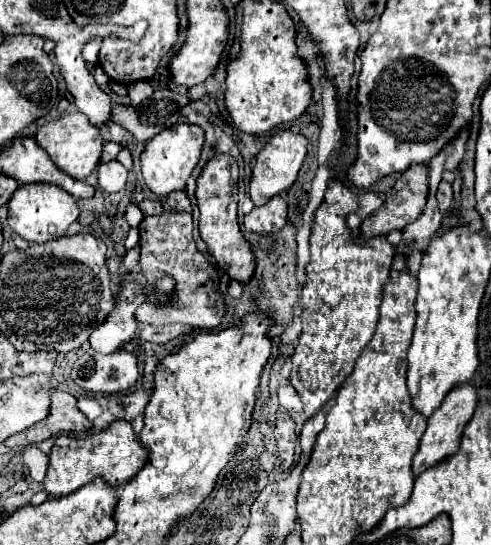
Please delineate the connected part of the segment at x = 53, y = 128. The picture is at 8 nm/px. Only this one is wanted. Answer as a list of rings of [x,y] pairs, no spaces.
[[[80,111],[68,113],[56,121],[48,121],[42,125],[36,133],[36,143],[50,155],[50,159],[68,175],[72,175],[78,181],[84,181],[90,173],[96,171],[104,147],[104,139],[100,135],[100,129],[88,121],[86,115]]]

